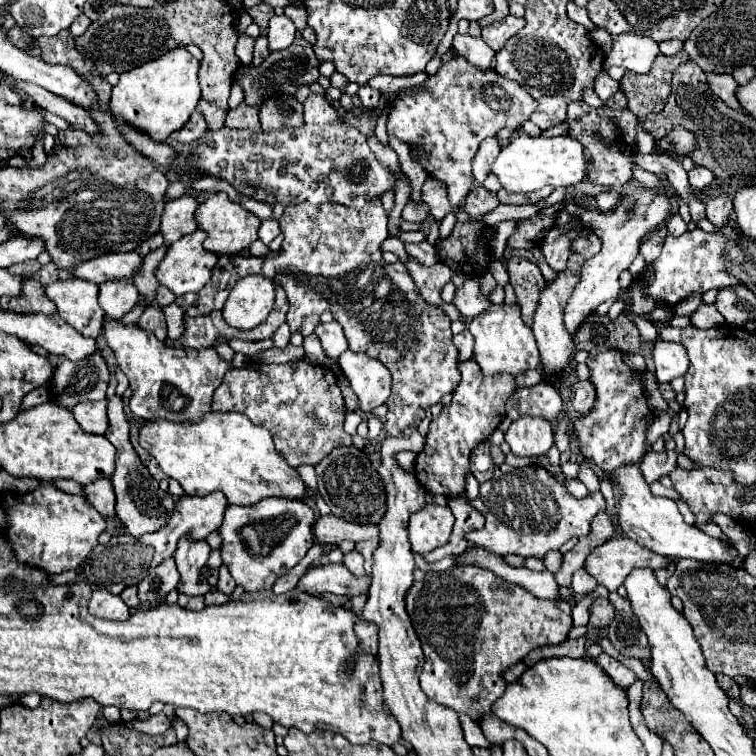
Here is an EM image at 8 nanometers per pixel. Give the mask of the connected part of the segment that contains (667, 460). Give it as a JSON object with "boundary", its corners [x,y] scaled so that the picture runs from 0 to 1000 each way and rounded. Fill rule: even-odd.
{"boundary":[[[888,595],[882,598],[858,598],[851,611],[848,611],[848,622],[851,622],[851,630],[853,635],[861,640],[866,635],[872,635],[874,630],[882,630],[888,627],[890,622],[896,619],[896,601]]]}

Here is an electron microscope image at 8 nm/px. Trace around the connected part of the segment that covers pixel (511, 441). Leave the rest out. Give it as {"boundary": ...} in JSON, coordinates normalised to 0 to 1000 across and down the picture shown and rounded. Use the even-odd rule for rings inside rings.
{"boundary":[[[692,550],[668,571],[668,585],[681,603],[716,603],[731,590],[731,566],[721,553]]]}

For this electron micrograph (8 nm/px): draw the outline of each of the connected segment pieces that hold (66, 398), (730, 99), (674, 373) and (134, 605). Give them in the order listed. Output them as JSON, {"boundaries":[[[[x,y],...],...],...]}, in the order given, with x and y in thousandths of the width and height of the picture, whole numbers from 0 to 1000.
{"boundaries":[[[[131,463],[118,474],[110,474],[107,479],[83,476],[73,489],[70,500],[73,529],[78,537],[91,542],[102,532],[136,529],[139,516],[144,511],[144,500],[144,484]]],[[[951,95],[951,98],[935,98],[935,111],[940,116],[940,122],[954,130],[964,143],[972,143],[972,146],[980,146],[983,143],[978,140],[978,135],[972,135],[972,119],[975,119],[975,108],[967,103],[967,98],[959,98],[959,95]]],[[[866,450],[861,471],[864,471],[866,497],[869,497],[872,508],[888,505],[890,500],[903,497],[911,487],[909,463],[901,455],[893,455],[893,452]]],[[[171,775],[171,778],[165,778],[163,783],[160,783],[160,788],[163,788],[163,794],[165,794],[165,799],[173,804],[173,807],[181,807],[184,804],[184,791],[181,791],[181,775]]]]}

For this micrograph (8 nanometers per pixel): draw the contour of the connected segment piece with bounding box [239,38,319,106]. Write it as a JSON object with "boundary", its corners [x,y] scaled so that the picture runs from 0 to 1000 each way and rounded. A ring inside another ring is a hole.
{"boundary":[[[390,50],[390,56],[372,69],[358,69],[356,77],[345,87],[340,87],[340,90],[321,87],[316,93],[316,108],[324,119],[324,132],[329,140],[343,140],[343,135],[348,135],[348,130],[356,130],[364,122],[390,124],[398,111],[414,111],[414,108],[419,108],[419,103],[422,103],[422,79],[414,69],[414,61],[401,50]]]}

